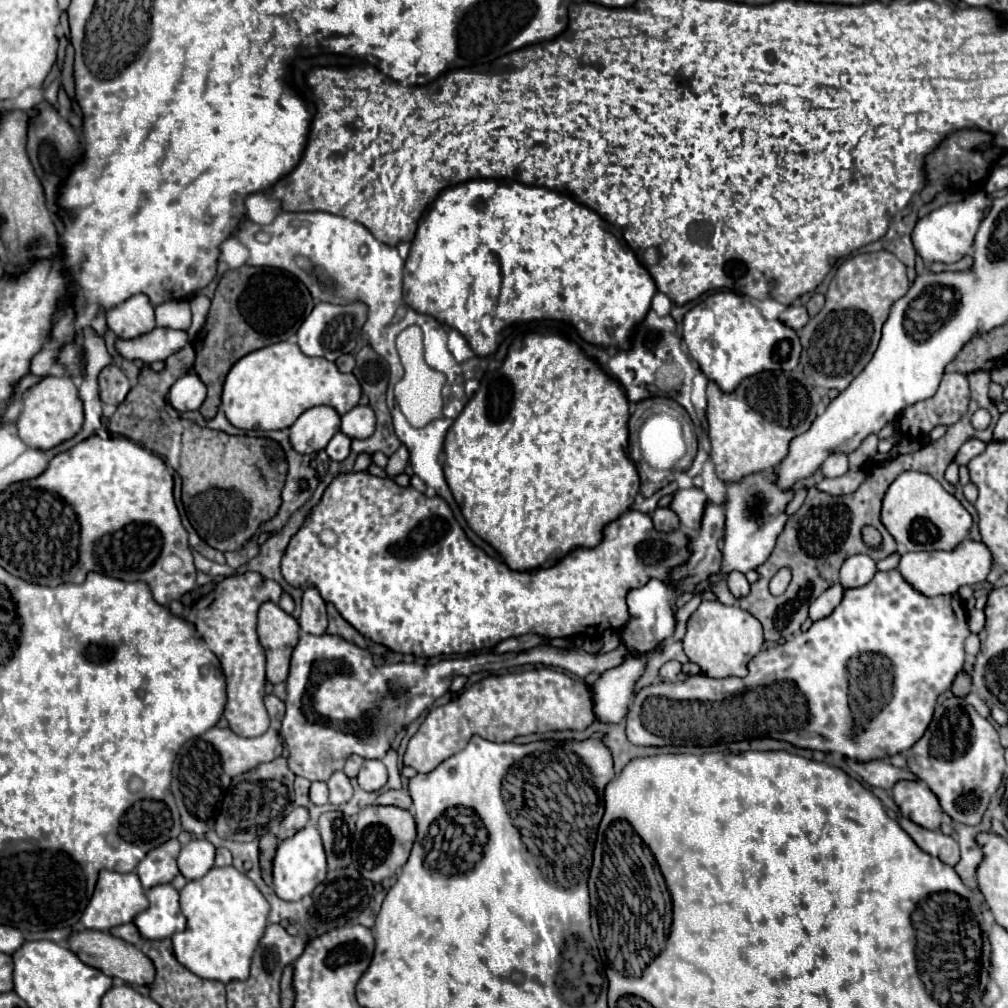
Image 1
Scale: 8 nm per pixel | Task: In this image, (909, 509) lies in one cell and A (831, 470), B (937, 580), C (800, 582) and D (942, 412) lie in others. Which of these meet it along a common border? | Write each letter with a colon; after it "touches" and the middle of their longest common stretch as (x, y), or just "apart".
A: apart
B: touches (936, 549)
C: touches (886, 490)
D: apart

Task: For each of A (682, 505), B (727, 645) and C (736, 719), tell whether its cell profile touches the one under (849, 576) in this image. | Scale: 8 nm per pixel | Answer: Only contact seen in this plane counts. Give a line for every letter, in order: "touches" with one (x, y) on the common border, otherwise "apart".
A: apart
B: apart
C: touches (861, 585)

